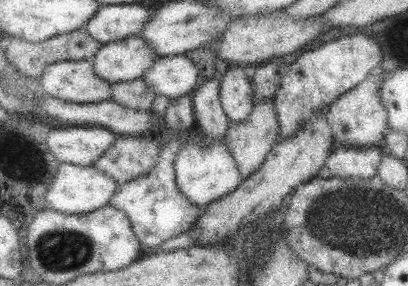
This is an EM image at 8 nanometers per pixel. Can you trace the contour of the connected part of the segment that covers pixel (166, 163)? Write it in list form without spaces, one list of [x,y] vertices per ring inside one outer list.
[[[175,139],[163,144],[156,164],[147,173],[118,185],[116,192],[109,198],[108,205],[125,213],[130,221],[131,231],[145,247],[160,247],[165,240],[188,231],[202,214],[204,207],[193,205],[176,186],[172,163],[182,143],[181,140]]]

